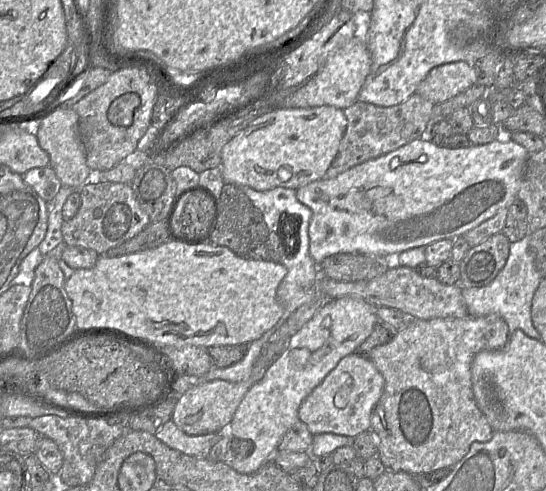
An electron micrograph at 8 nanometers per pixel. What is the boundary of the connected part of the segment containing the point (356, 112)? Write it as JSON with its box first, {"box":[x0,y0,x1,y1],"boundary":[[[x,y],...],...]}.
{"box":[324,93,435,178],"boundary":[[[414,93],[401,104],[390,107],[367,102],[355,102],[345,108],[347,127],[339,151],[324,178],[335,178],[342,172],[368,160],[377,158],[426,136],[427,124],[435,104]]]}

